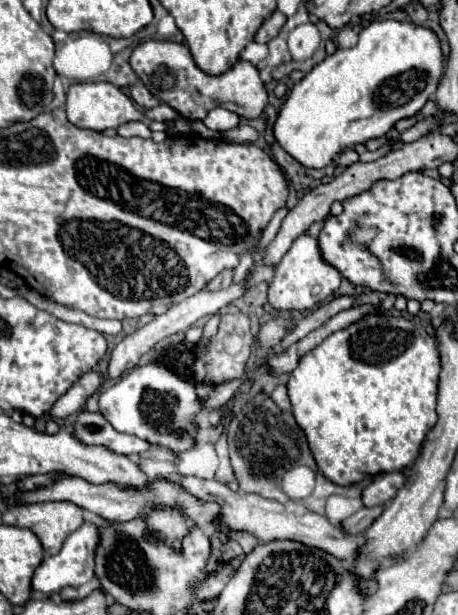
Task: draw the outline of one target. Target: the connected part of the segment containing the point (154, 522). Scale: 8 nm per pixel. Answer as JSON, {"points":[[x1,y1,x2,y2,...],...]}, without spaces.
{"points":[[178,508,152,510,146,516,146,522,148,522,148,530,156,530,160,534,160,538,176,550,180,550,180,540,188,534,188,530,192,526,192,522]]}

